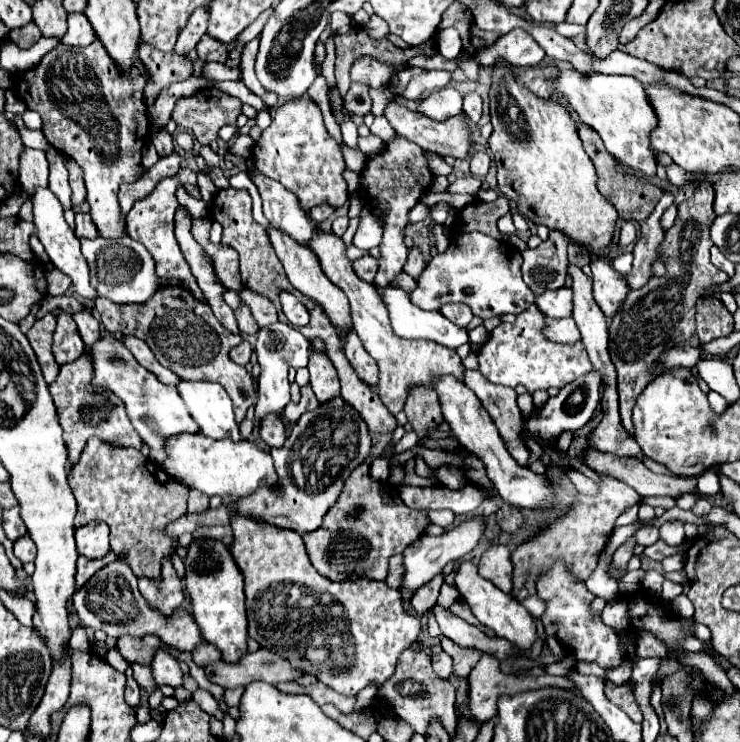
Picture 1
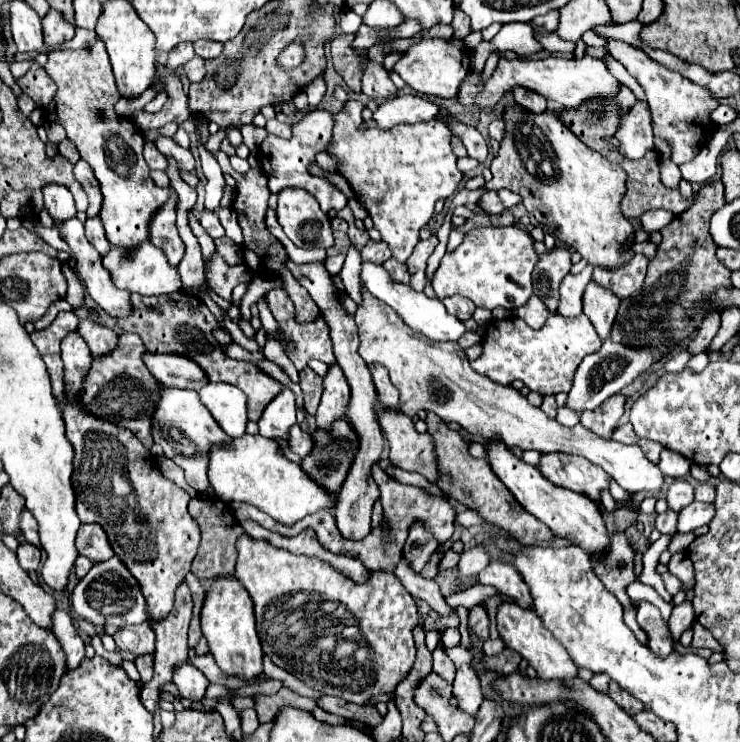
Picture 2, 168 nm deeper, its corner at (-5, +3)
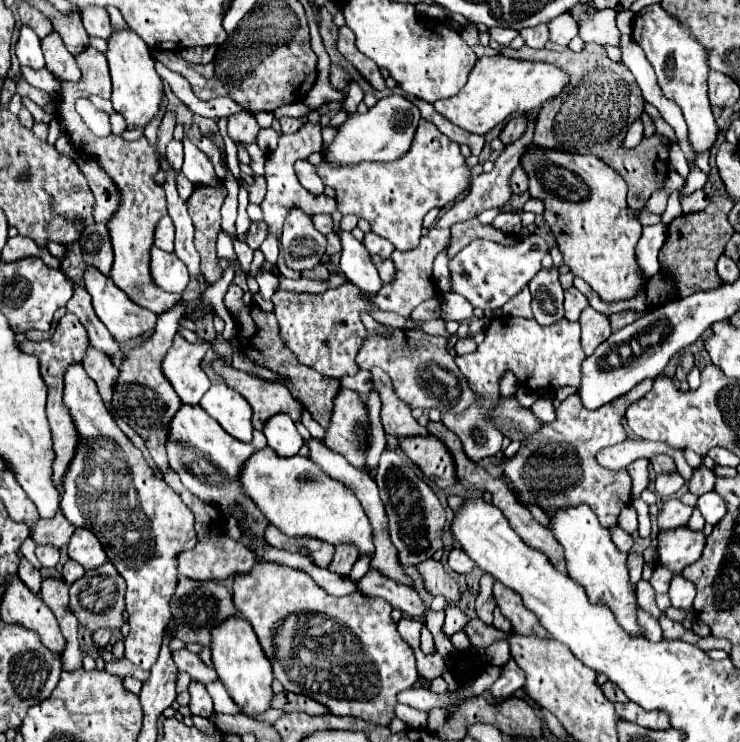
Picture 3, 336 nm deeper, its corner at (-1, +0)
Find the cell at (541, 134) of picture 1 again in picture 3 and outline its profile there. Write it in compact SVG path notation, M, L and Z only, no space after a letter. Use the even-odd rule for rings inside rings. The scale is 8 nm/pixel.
M533 143L523 153L519 165L529 177L529 195L545 205L543 219L555 235L571 273L585 279L605 301L633 297L647 279L643 279L635 263L641 223L629 215L625 203L627 183L623 183L623 177L593 155L545 149Z

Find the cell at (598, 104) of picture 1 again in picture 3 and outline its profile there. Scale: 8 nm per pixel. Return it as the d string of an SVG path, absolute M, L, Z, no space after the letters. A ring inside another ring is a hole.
M501 55L479 57L469 73L467 85L455 97L435 101L433 107L455 125L471 133L485 135L495 125L503 123L509 115L513 113L525 115L533 109L539 109L545 101L555 99L555 95L559 95L559 91L563 91L563 87L567 87L569 81L571 81L569 73L549 63L515 61Z

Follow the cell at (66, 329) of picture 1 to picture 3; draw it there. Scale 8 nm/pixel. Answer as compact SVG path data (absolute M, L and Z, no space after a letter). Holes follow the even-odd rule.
M81 363L65 371L63 405L69 407L79 443L63 477L61 511L75 527L85 527L99 537L107 559L127 581L131 629L125 637L125 657L141 669L151 669L171 619L169 599L177 587L179 553L197 545L193 513L163 479L155 477L141 451L117 427Z

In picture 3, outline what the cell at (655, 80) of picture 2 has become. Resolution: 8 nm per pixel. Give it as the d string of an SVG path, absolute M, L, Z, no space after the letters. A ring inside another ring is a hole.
M579 3L571 9L575 19L579 19L579 37L587 43L597 43L601 47L619 47L621 33L615 25L615 11L599 11L591 3Z

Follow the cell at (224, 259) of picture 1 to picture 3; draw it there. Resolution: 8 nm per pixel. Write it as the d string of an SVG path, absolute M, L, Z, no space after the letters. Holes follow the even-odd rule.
M197 187L187 199L187 209L195 225L195 247L201 255L201 273L209 281L217 281L221 271L217 267L215 239L221 229L219 209L223 205L227 191L217 191L209 187Z

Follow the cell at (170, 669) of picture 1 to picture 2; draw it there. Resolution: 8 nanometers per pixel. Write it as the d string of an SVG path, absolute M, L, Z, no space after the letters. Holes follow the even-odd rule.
M181 664L179 668L175 668L175 676L173 676L175 686L179 688L179 696L191 700L191 702L199 702L205 696L205 690L209 686L209 680L203 676L203 672L199 672L193 664Z

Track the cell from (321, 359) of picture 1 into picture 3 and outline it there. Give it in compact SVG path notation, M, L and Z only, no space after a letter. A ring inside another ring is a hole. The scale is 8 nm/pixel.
M341 387L339 395L335 397L331 423L329 423L325 439L323 439L323 443L331 451L343 455L351 465L359 467L361 471L367 469L367 465L365 465L367 451L363 451L359 447L361 443L355 437L355 427L361 425L361 421L369 421L367 407L363 407L363 405L365 403L361 401L361 397L355 391Z

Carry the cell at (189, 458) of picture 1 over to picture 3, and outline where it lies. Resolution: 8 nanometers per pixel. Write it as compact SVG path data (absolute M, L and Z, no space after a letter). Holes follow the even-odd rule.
M269 447L255 451L251 455L251 459L247 459L247 463L243 463L243 471L239 473L239 485L243 487L243 495L247 495L255 503L255 507L259 507L259 511L263 511L263 515L267 515L267 521L271 525L275 525L281 533L285 533L289 537L309 535L309 537L329 541L331 545L355 543L359 547L359 553L373 555L375 547L373 547L373 537L371 537L371 523L369 523L363 507L355 499L355 495L347 487L343 487L343 483L323 475L319 471L319 467L313 461L309 461L307 457L301 457L301 455L279 457Z

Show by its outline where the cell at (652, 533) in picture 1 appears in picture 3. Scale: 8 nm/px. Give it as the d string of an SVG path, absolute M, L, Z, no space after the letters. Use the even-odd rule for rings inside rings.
M677 497L663 503L661 513L657 515L659 529L675 529L679 525L685 525L693 513L693 507L683 505Z

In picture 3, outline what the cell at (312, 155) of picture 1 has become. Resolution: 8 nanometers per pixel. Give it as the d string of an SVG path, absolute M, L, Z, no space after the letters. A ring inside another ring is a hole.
M303 123L303 127L291 135L281 135L279 137L279 145L277 149L267 157L265 161L265 179L267 179L267 195L261 203L261 209L263 209L263 215L265 215L265 223L269 225L269 235L267 239L263 241L261 245L261 251L265 255L265 259L269 263L275 263L277 261L277 255L279 255L279 249L277 249L277 235L281 235L281 227L283 227L283 221L289 213L289 209L293 207L299 207L303 209L307 215L319 215L319 213L327 213L331 215L335 209L337 209L337 203L335 199L327 197L327 195L313 195L311 191L307 191L295 171L293 171L293 163L297 159L307 159L311 153L315 151L321 151L321 123Z

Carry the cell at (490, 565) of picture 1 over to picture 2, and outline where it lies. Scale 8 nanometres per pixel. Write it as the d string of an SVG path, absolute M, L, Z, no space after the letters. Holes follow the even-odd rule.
M501 560L491 562L479 574L479 582L497 588L501 594L509 596L521 608L531 608L531 604L533 604L527 584L523 582L523 578L519 576L519 572L513 568L511 562L501 562Z

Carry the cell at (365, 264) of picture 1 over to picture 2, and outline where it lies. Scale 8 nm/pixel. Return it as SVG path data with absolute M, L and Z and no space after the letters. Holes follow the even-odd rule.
M369 240L365 244L365 248L361 250L361 258L363 260L371 260L373 264L383 264L387 258L391 256L391 250L387 248L387 244L381 240L381 242L373 242Z

